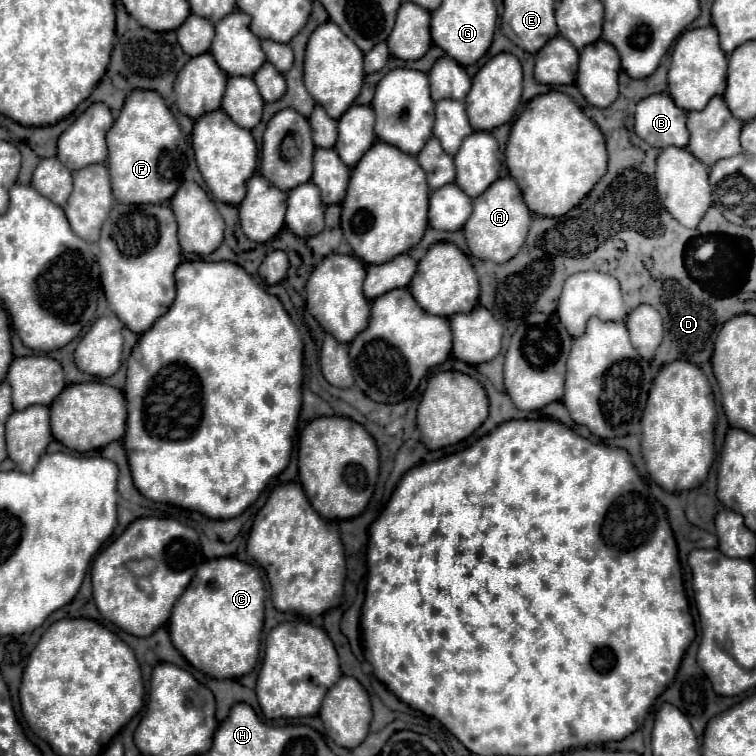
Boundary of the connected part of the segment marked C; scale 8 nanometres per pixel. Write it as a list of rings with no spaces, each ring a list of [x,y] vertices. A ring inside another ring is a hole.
[[[218,557],[207,560],[197,567],[192,583],[172,609],[168,627],[174,647],[188,659],[190,665],[194,665],[196,669],[214,679],[240,679],[256,667],[262,623],[264,623],[264,585],[258,571],[236,557]]]

